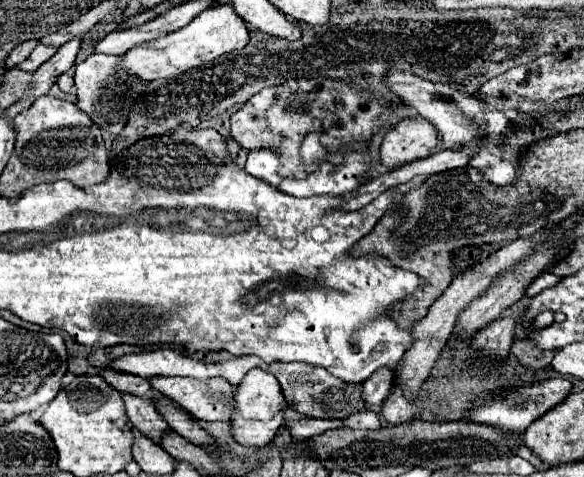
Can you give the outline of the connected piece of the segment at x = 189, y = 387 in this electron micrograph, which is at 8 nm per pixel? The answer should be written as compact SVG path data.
M154 376L148 380L154 390L182 406L186 412L190 412L198 420L222 420L230 422L234 414L234 386L224 378L212 378L212 380L194 380L194 378L166 378L166 376Z

